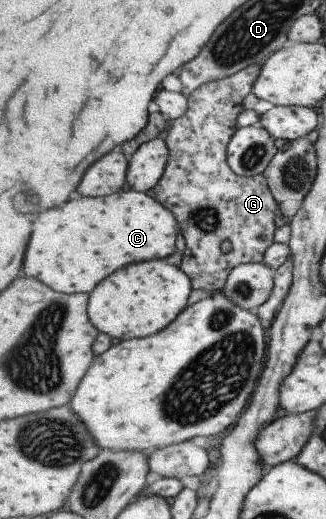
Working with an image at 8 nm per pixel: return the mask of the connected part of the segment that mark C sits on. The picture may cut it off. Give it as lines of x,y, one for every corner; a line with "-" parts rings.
123,190
105,198
79,198
63,208
43,212
33,224
25,274
57,292
95,291
108,276
133,263
166,259
177,251
180,222
164,204
145,192

